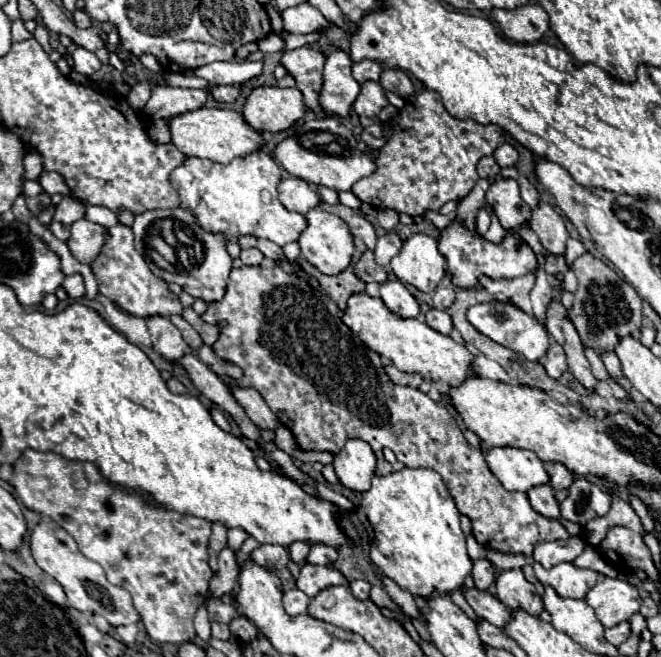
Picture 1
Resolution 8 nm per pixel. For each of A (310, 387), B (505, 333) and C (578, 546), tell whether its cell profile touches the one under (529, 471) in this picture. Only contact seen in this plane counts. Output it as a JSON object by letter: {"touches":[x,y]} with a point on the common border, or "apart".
{"A":{"touches":[497,477]},"B":"apart","C":"apart"}

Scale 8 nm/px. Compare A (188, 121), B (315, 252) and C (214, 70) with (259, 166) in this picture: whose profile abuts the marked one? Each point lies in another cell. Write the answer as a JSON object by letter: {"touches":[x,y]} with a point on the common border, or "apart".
{"A":{"touches":[222,162]},"B":{"touches":[304,228]},"C":"apart"}

